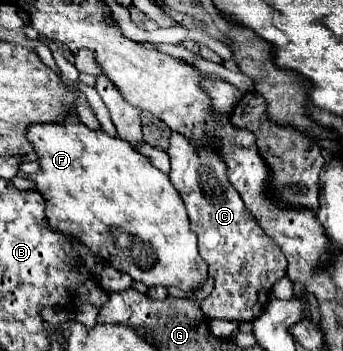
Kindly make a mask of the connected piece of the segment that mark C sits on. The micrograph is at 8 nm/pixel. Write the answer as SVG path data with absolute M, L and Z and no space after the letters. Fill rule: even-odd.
M173 132L169 140L171 174L169 180L181 194L191 230L199 238L199 254L215 278L215 290L201 302L207 318L249 322L261 314L269 302L269 292L277 280L285 276L287 260L277 244L257 226L255 218L245 208L237 190L225 176L225 162L209 146L193 146L185 136Z

